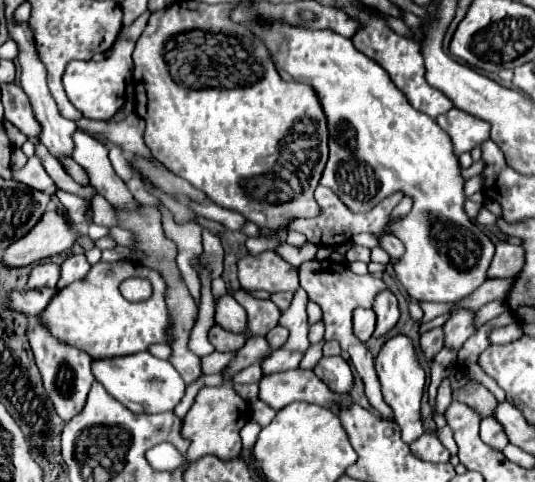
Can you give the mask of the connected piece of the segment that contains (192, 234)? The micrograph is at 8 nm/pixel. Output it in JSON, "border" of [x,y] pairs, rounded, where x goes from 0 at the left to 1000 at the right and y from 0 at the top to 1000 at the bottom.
{"border":[[[303,421],[297,425],[303,442],[307,483],[321,498],[333,517],[329,546],[348,585],[361,620],[376,616],[376,587],[366,562],[357,554],[361,535],[370,535],[379,521],[378,471],[368,463],[331,465],[323,444]]]}

